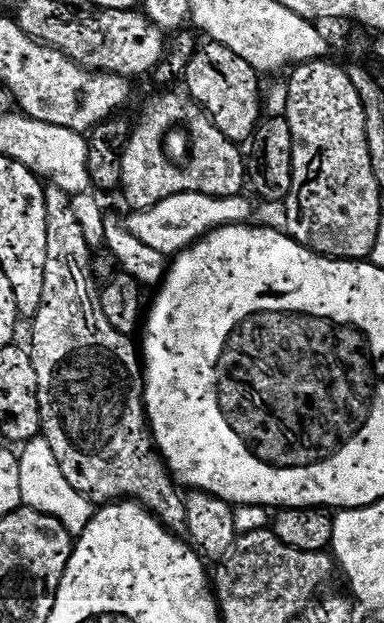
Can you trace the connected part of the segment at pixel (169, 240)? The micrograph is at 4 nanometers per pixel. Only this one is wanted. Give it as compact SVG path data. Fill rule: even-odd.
M181 193L172 195L156 207L145 211L134 211L125 218L128 231L148 247L160 251L166 258L173 258L201 237L207 237L214 229L225 225L244 225L251 220L254 209L246 195L236 197L213 197L203 193Z

